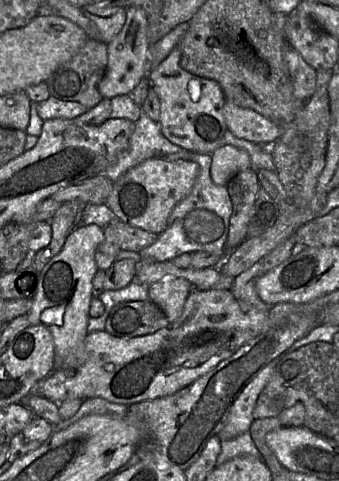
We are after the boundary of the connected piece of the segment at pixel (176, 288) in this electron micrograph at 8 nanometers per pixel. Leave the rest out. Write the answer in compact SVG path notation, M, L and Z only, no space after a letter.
M183 278L162 279L148 287L149 299L158 306L169 323L176 321L182 314L192 285Z

